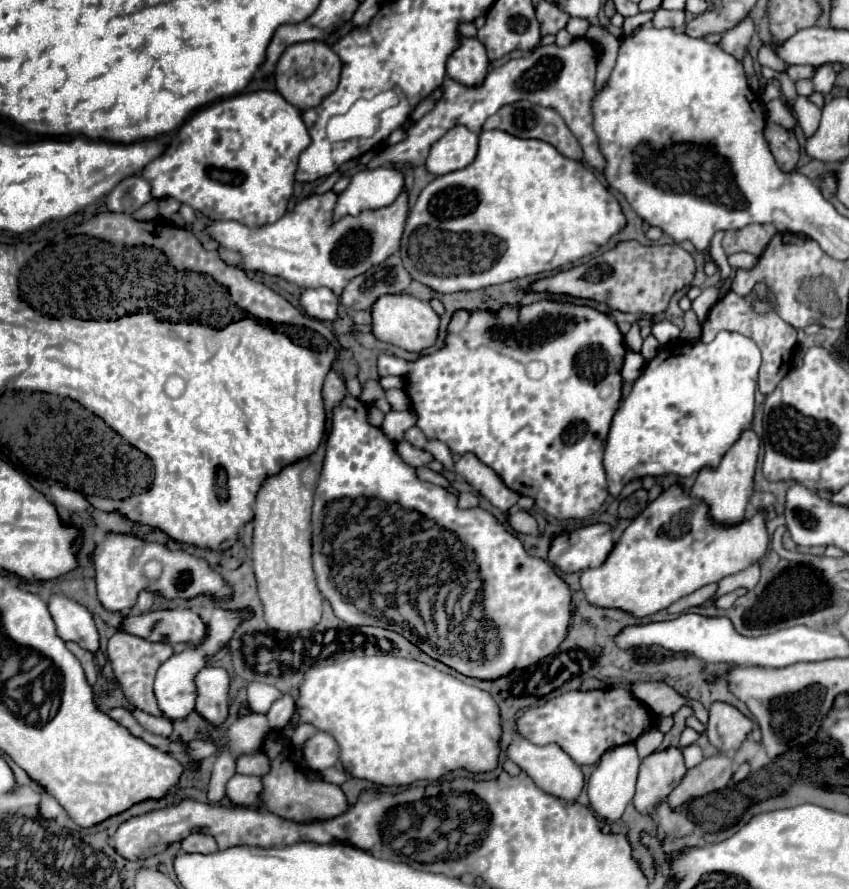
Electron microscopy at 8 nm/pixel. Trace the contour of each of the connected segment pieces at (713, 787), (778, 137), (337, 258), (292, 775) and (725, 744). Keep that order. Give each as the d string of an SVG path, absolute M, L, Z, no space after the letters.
M714 755L704 759L698 767L690 769L684 781L670 793L668 805L676 809L682 803L692 801L694 797L704 797L708 793L720 791L730 785L734 773L734 765L726 755Z
M776 123L766 125L766 141L770 145L770 151L780 165L782 171L794 171L796 161L798 161L798 141L794 133L788 133L784 127Z
M402 189L402 193L396 197L396 201L392 205L382 207L382 209L368 209L368 211L362 211L360 215L346 215L338 221L332 219L336 201L338 201L338 193L334 193L334 191L326 191L322 195L314 193L314 195L298 201L294 211L286 213L282 219L278 219L272 225L252 229L252 227L246 227L238 221L214 221L206 231L222 247L242 253L242 261L244 261L246 271L254 269L254 271L262 271L262 273L268 273L268 275L276 275L276 277L282 277L290 283L296 283L302 289L328 287L336 295L342 295L348 281L366 273L366 269L372 269L372 267L380 265L392 253L398 251L400 237L402 237L402 231L404 231L404 223L406 223L406 217L408 217L408 193L406 193L406 189Z
M272 731L262 749L272 761L272 769L268 775L262 777L264 791L262 801L264 807L268 807L270 813L276 813L288 821L296 823L314 823L314 821L328 821L332 817L338 817L340 813L348 811L348 801L344 791L338 785L332 785L328 781L308 781L302 771L298 771L298 765L290 761L290 745L288 743L274 743L278 731Z
M714 703L708 719L708 739L722 753L738 751L744 739L752 733L754 723L728 703Z

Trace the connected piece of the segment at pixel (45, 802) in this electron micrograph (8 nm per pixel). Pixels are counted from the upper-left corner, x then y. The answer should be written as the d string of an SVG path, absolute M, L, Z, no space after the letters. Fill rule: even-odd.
M42 793L42 801L40 801L40 805L38 805L38 817L46 819L46 821L52 821L52 819L56 819L58 815L62 815L60 803L58 803L52 795Z

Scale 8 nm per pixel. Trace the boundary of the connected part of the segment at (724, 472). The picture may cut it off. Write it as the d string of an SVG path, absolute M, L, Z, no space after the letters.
M746 429L740 433L738 441L724 453L718 467L714 467L714 469L704 467L698 473L698 479L690 493L694 497L704 499L710 505L710 513L716 523L734 525L744 519L748 499L752 495L752 477L754 477L754 467L756 467L756 459L758 459L758 447L760 447L760 441L758 441L756 433L752 429Z

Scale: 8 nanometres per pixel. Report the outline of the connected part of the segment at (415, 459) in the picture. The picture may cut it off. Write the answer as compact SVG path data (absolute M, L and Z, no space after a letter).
M400 441L400 443L398 443L398 453L400 453L400 457L402 457L408 465L412 465L412 467L424 467L424 465L428 465L428 463L434 459L432 453L424 451L424 449L416 449L416 447L412 447L412 445L406 443L406 441Z

